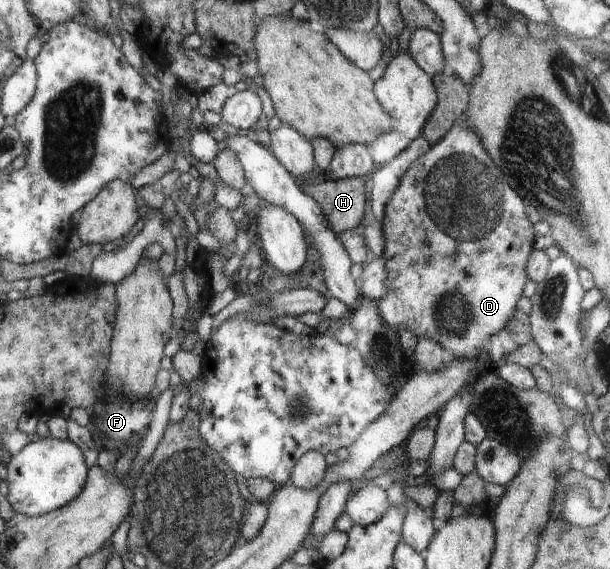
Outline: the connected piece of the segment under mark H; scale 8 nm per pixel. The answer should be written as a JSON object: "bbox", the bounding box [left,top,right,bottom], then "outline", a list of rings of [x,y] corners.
{"bbox":[295,178,365,235],"outline":[[[346,178],[337,182],[325,181],[316,188],[305,180],[295,180],[297,186],[319,200],[327,226],[337,235],[355,229],[364,213],[365,178]]]}

